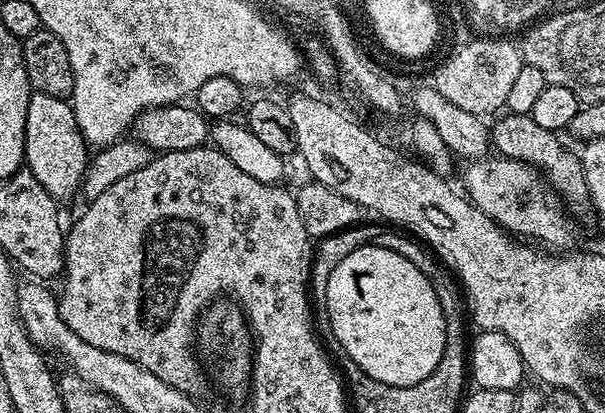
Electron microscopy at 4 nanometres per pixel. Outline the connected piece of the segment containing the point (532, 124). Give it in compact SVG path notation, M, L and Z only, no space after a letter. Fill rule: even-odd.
M506 114L506 119L498 118L491 127L491 143L494 148L497 147L502 156L507 159L518 159L531 167L536 167L538 172L549 174L548 182L558 187L567 198L573 203L586 202L589 194L587 181L584 177L584 169L581 164L580 154L576 150L568 151L560 143L558 132L551 129L543 129L533 120L532 115L514 115Z

